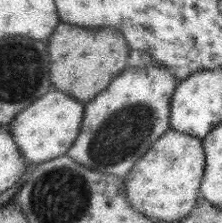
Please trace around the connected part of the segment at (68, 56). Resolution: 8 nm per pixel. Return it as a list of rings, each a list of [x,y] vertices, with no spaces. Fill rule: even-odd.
[[[58,24],[48,38],[50,52],[50,81],[52,89],[66,92],[66,95],[80,102],[92,101],[99,92],[105,90],[127,67],[130,48],[122,34],[114,28],[78,28],[70,24]]]

